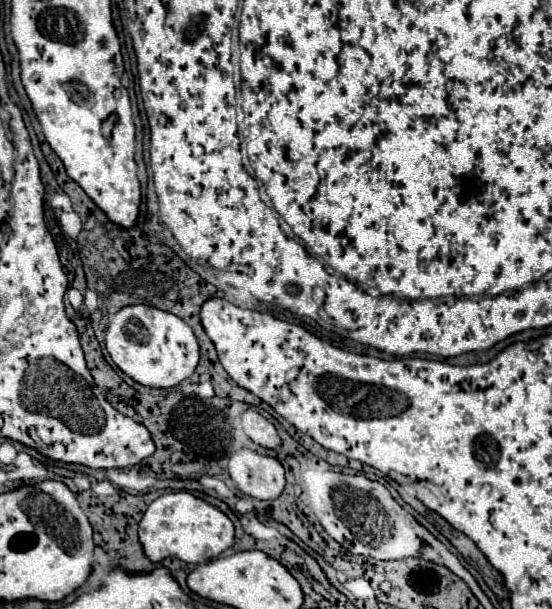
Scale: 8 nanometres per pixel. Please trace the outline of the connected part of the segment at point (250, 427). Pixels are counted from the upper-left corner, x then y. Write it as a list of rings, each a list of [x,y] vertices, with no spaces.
[[[246,410],[242,414],[242,430],[258,446],[264,446],[264,448],[270,448],[270,450],[280,448],[280,436],[278,436],[274,424],[268,422],[262,414],[258,414],[254,410]]]

